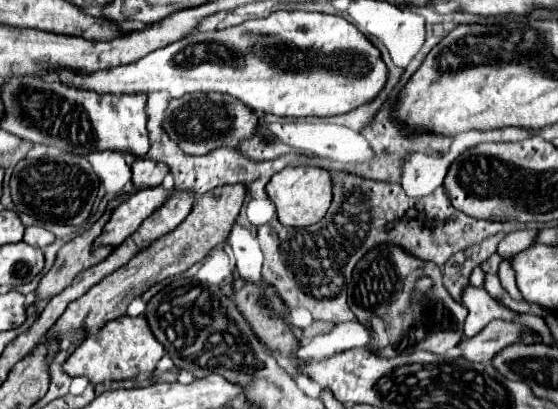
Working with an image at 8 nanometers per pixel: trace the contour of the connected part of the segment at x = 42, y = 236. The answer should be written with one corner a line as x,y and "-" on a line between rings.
26,227
22,241
28,243
28,245
32,245
32,247
44,249
44,247
48,247
54,239
56,239
56,237
54,237
50,231
42,229
42,227

